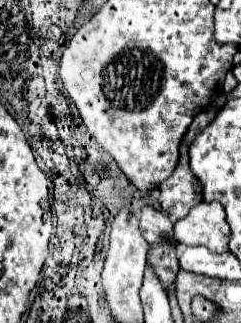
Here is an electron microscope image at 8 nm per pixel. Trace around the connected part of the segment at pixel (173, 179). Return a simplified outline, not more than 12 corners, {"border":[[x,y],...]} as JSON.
{"border":[[217,110],[201,112],[181,142],[175,172],[159,186],[161,210],[185,218],[203,200],[189,146]]}

